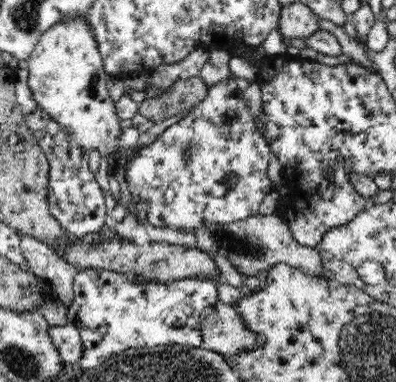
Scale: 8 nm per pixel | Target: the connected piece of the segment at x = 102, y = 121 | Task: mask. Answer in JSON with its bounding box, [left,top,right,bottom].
[27,17,121,158]

